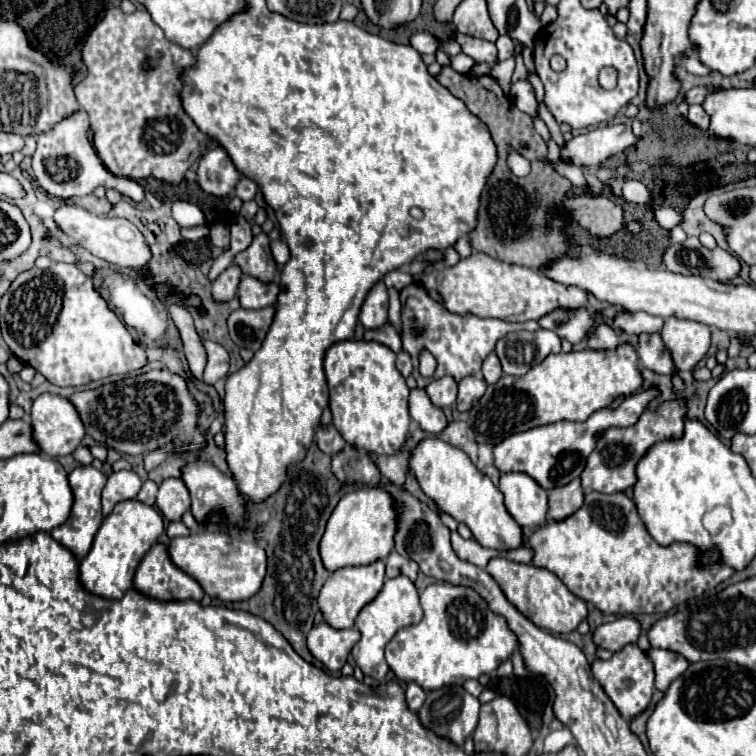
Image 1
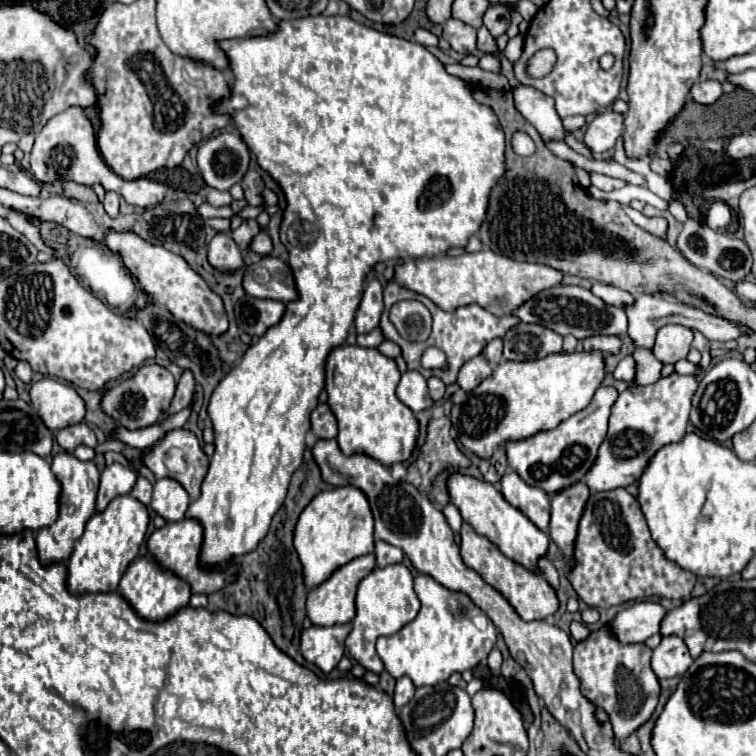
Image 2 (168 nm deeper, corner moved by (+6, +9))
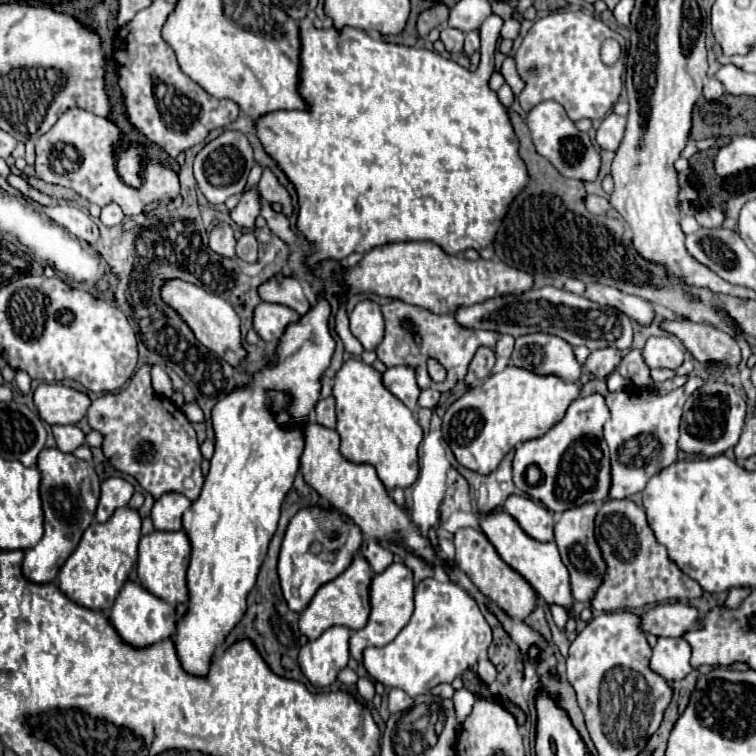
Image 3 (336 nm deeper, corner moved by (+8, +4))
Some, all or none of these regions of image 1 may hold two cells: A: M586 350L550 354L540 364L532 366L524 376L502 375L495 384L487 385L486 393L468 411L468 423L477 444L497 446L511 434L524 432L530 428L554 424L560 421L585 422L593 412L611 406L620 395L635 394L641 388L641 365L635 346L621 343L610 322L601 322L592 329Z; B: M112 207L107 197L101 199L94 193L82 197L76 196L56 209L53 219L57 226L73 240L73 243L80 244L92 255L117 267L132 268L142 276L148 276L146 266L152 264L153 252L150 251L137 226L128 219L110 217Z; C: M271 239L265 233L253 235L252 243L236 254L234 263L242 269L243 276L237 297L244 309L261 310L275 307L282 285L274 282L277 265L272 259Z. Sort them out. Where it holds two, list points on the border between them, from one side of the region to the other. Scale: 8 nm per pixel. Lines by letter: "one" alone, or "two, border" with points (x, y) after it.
A: two, border (621, 343), (615, 348), (607, 350), (588, 349)
B: two, border (69, 200), (92, 213), (108, 215)
C: two, border (243, 275), (253, 275), (263, 281), (273, 281)

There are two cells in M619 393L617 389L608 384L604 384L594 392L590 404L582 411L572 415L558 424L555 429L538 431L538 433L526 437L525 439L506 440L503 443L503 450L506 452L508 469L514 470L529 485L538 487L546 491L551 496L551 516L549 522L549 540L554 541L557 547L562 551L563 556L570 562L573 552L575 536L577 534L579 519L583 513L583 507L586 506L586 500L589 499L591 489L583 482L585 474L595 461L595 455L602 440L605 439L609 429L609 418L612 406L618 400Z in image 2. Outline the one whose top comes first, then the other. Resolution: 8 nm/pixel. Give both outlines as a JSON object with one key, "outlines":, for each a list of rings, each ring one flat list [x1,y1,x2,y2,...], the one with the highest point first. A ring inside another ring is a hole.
{"outlines":[[[604,384,594,392,586,408,559,423,555,429,538,431,525,439,506,440,503,450,506,452,508,469,514,470,526,483,546,491,550,496,577,481,583,482,606,437,611,409,618,396,617,389]],[[577,481,554,492,551,496,551,516,549,522,549,540,554,541,570,562,579,519,589,499,591,489,585,482]]]}

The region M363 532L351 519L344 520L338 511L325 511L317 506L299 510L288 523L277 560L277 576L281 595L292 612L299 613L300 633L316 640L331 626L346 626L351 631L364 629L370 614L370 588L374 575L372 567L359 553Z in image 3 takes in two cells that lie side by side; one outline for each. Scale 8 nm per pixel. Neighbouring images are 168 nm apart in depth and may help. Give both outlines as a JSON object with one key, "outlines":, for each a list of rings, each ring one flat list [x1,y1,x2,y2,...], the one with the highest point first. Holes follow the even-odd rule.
{"outlines":[[[317,506,299,510,288,523,277,560,281,595,288,608,292,612,303,612,316,589,348,568,353,556,359,553,363,539,363,532,356,523,344,520,338,511,325,511]],[[361,553,355,554,352,562,344,572,336,576,334,580,322,584,308,603,305,610,299,613,300,633,309,640,316,640,321,633,326,632,331,626,346,626,351,631,364,629,368,625,370,614,370,588,374,573,372,567,361,556]]]}

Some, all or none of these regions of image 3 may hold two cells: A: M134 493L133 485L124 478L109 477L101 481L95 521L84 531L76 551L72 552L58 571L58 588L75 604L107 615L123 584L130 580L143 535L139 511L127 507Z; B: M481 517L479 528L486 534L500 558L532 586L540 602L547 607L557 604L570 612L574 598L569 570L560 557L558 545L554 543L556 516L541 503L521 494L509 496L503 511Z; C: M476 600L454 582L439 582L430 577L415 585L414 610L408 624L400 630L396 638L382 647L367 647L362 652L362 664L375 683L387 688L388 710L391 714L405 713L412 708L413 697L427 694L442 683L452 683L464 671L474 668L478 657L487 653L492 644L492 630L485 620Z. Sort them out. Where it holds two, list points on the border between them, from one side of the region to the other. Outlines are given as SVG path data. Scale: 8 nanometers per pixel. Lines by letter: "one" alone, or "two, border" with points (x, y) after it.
A: two, border (126, 507), (119, 507), (106, 521), (95, 521)
B: two, border (503, 511), (531, 537), (539, 541), (553, 541)
C: two, border (388, 690), (391, 687), (399, 687), (412, 697)

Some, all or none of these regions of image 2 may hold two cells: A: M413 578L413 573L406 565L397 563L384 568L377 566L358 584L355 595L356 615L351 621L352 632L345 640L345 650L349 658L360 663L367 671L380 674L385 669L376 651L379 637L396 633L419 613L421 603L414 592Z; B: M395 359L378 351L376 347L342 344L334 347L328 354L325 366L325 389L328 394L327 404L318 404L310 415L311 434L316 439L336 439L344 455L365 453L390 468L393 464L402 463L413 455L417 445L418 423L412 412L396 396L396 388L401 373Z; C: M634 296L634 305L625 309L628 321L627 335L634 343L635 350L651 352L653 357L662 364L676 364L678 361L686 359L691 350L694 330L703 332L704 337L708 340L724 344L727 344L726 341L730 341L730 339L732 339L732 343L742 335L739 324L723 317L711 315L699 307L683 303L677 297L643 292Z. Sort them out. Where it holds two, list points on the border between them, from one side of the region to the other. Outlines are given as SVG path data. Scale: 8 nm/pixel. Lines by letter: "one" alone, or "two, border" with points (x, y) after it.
A: one
B: two, border (326, 404), (329, 406), (337, 424), (335, 438)
C: two, border (693, 330), (676, 322), (663, 324), (656, 331), (651, 351)

